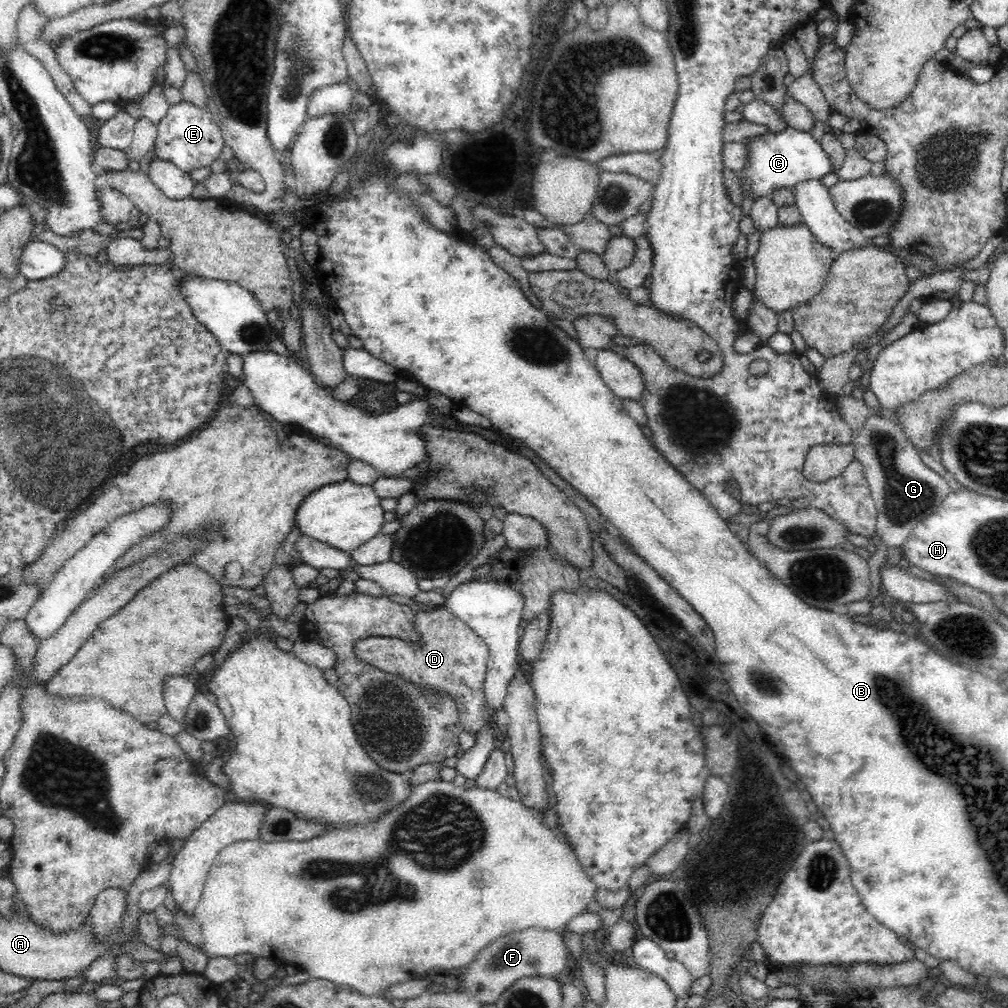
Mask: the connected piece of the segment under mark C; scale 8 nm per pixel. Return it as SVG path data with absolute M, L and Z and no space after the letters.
M788 128L777 133L769 130L762 135L747 139L744 143L744 166L738 170L739 189L743 200L751 198L752 202L759 198L770 199L775 190L795 189L802 181L819 180L830 173L828 155L822 151L820 143L814 141L812 135Z

